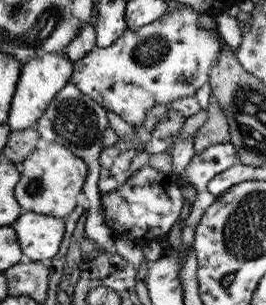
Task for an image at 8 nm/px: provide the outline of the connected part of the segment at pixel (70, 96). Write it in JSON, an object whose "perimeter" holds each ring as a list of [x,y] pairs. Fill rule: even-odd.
{"perimeter":[[[69,83],[53,96],[41,117],[37,118],[33,125],[40,137],[40,142],[65,147],[75,157],[83,160],[87,166],[87,175],[81,187],[81,193],[85,197],[75,197],[77,207],[83,207],[83,209],[99,209],[99,191],[96,183],[99,175],[98,157],[102,150],[103,131],[107,126],[105,110],[96,101]]]}

